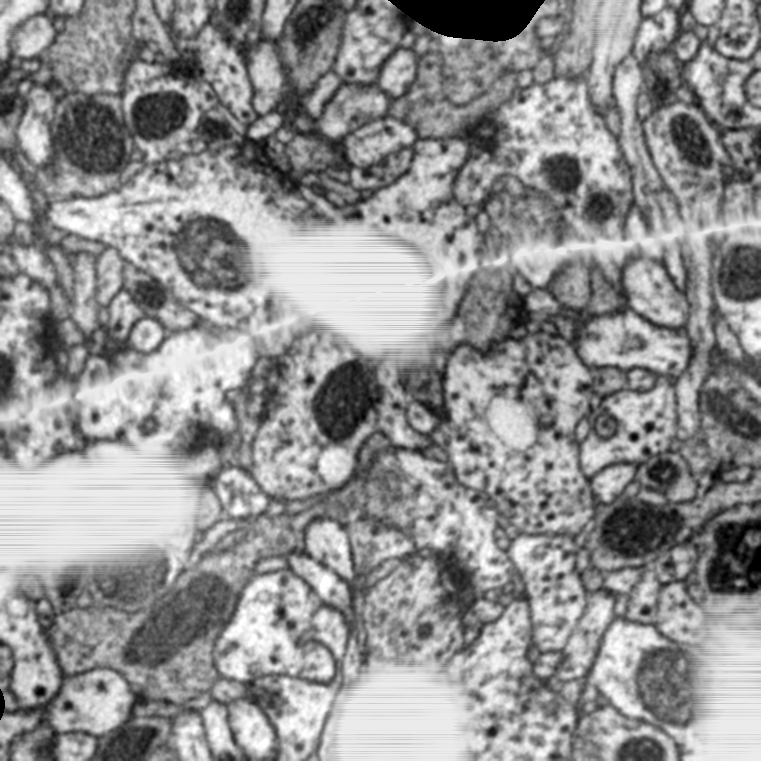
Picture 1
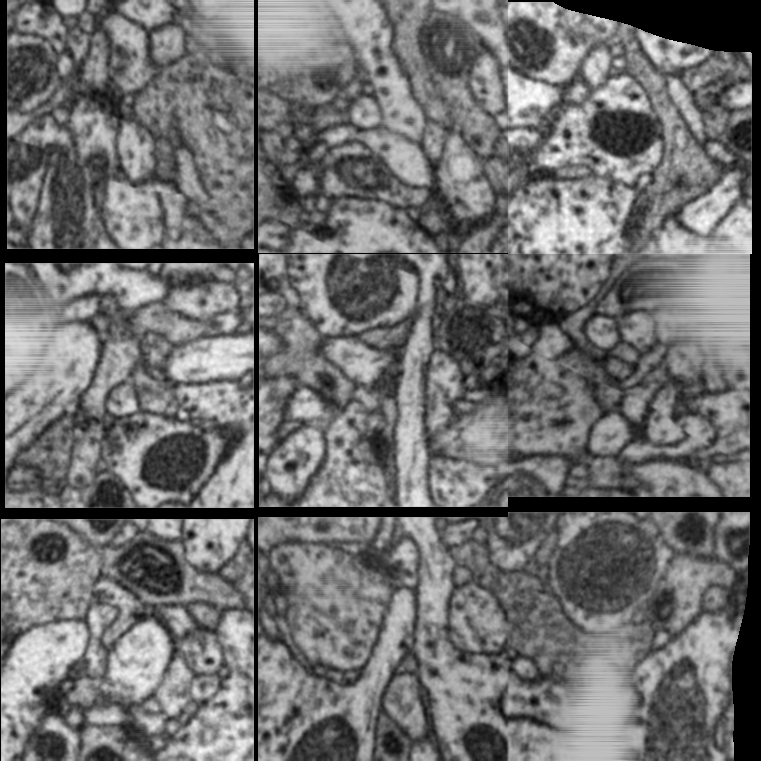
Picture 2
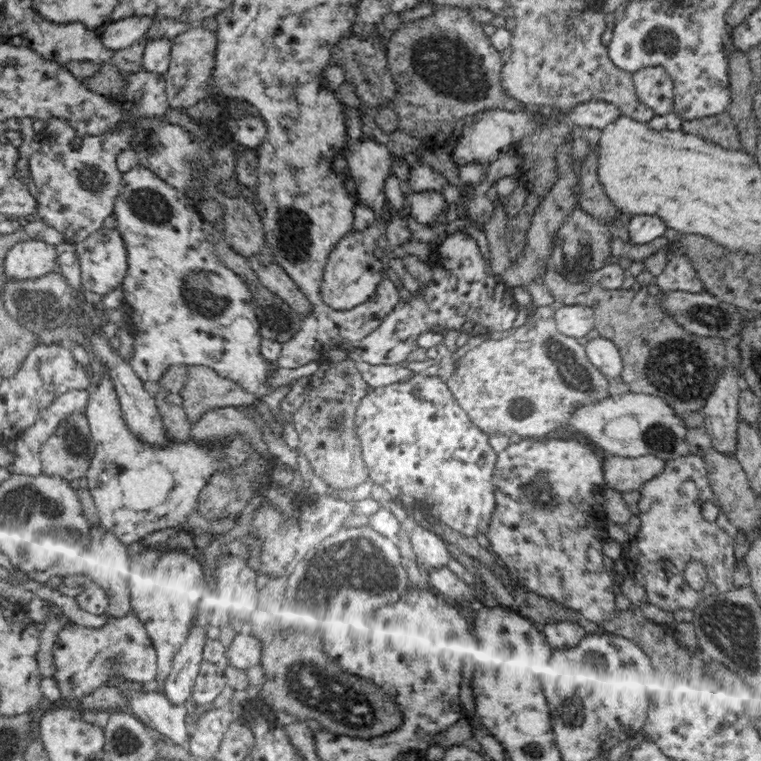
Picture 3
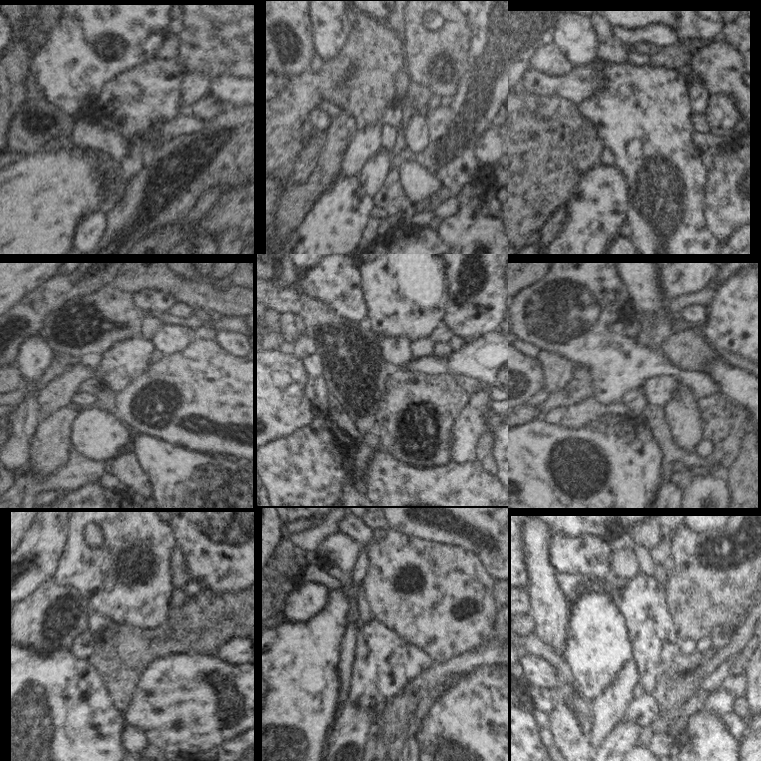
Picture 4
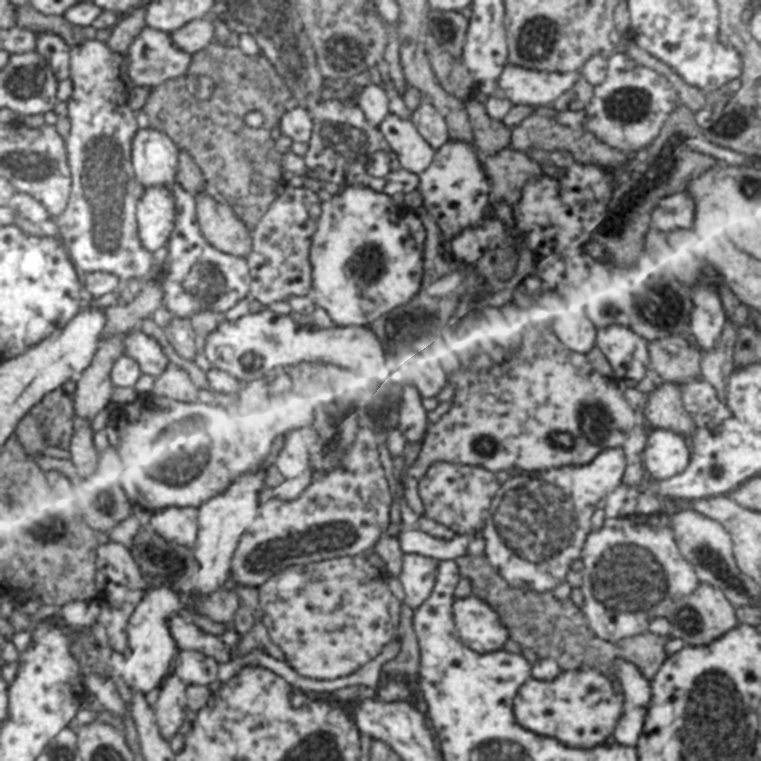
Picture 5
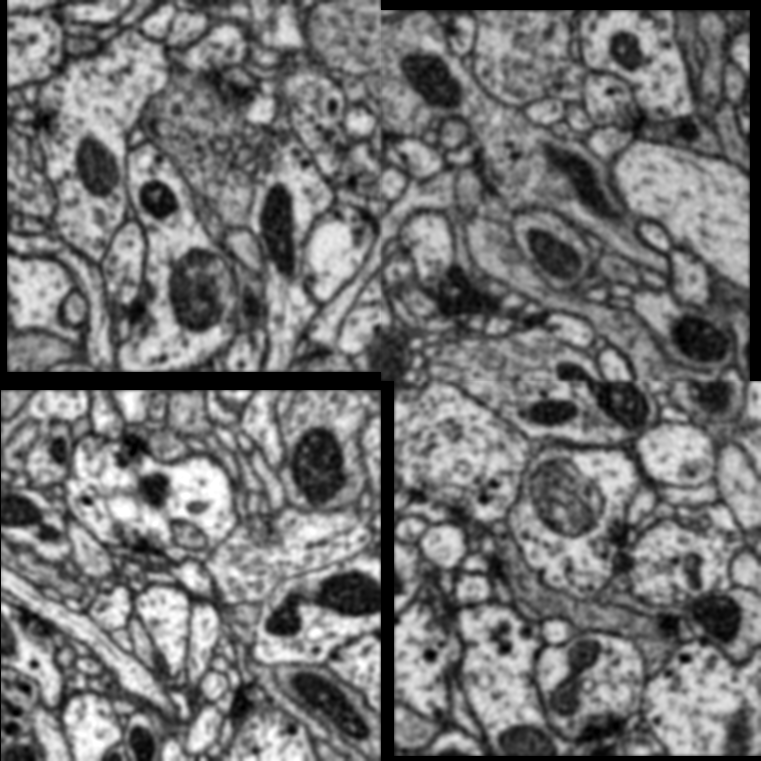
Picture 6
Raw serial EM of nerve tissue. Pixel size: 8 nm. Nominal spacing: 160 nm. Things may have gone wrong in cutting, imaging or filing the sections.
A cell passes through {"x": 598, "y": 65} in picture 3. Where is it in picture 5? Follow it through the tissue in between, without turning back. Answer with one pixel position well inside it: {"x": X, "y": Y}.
{"x": 555, "y": 14}

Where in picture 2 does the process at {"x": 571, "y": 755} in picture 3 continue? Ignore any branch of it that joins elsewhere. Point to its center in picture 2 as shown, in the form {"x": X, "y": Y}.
{"x": 553, "y": 702}

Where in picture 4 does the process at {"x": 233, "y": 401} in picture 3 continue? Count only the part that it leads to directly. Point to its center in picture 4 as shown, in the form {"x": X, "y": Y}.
{"x": 559, "y": 370}

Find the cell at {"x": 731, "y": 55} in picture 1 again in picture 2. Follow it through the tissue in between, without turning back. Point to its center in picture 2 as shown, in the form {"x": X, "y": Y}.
{"x": 35, "y": 17}

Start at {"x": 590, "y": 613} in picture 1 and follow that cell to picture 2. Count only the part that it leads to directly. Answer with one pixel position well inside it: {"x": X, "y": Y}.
{"x": 171, "y": 693}

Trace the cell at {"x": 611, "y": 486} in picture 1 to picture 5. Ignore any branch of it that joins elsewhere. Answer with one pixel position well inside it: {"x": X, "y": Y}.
{"x": 178, "y": 525}

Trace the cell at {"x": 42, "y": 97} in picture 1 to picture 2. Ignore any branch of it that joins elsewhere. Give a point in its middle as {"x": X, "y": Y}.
{"x": 701, "y": 215}

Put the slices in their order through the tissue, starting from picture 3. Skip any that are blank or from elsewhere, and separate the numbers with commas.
3, 6, 4, 5, 2, 1

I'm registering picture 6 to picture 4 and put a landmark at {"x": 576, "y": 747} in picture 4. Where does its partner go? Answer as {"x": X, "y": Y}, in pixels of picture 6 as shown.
{"x": 188, "y": 726}

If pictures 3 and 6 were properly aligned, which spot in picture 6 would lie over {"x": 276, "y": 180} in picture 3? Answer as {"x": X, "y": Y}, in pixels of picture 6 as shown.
{"x": 271, "y": 156}

